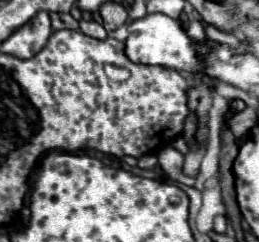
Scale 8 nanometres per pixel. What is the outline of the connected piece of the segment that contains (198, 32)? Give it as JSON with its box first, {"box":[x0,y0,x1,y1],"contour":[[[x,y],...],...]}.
{"box":[188,20,206,52],"contour":[[[200,20],[190,22],[190,26],[188,26],[188,34],[190,34],[190,38],[200,46],[200,52],[206,52],[206,48],[202,48],[202,42],[204,42],[204,26],[202,26]]]}

